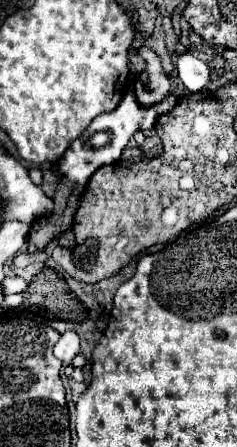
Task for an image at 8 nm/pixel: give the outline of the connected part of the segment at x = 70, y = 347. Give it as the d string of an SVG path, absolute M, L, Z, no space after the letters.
M64 331L60 341L54 347L54 355L60 361L70 363L78 353L80 353L80 337L78 337L78 333L76 331Z

